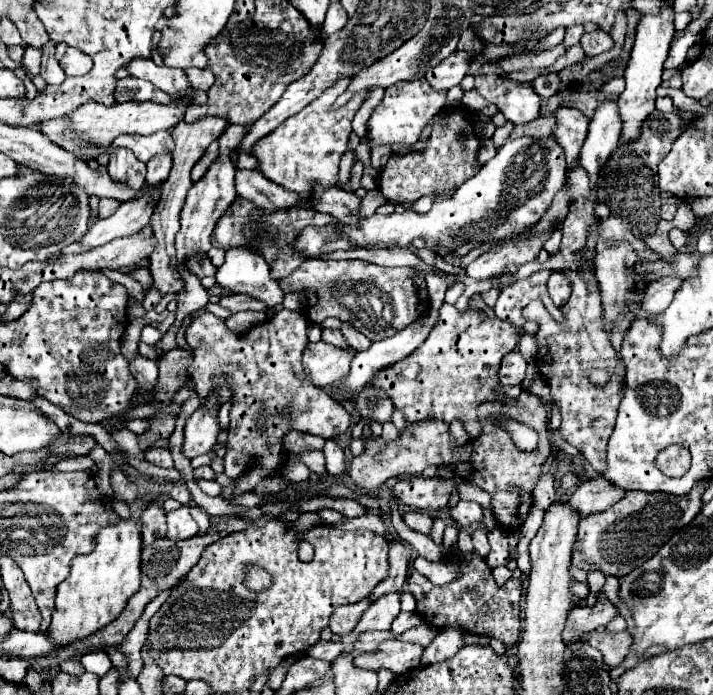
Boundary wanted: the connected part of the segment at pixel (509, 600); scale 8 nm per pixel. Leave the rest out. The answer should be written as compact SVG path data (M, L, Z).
M453 552L449 560L457 566L459 574L453 582L445 586L435 586L427 576L419 574L415 568L409 572L407 590L413 592L417 600L417 614L427 626L433 626L437 630L445 628L457 628L469 634L489 636L497 638L505 644L505 648L513 648L519 632L521 632L521 578L509 578L503 586L491 584L491 570L477 552Z

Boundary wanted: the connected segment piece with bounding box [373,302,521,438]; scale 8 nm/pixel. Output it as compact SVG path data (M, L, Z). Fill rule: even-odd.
M445 302L435 328L419 350L379 372L379 378L375 378L373 384L387 390L393 406L405 414L407 422L441 420L451 424L453 420L461 420L467 434L477 438L483 434L483 426L477 416L477 408L483 402L497 400L507 406L515 406L515 398L499 390L501 382L497 374L503 356L517 348L521 336L513 324L487 314L481 318L481 314L485 312L471 304L465 312L459 312L453 304Z

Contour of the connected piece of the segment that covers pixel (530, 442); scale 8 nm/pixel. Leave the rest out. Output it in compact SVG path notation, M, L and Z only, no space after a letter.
M499 416L499 420L503 422L503 426L509 430L509 434L511 434L511 440L517 444L517 448L521 448L521 450L535 450L537 448L537 432L535 430L531 430L529 426L525 426L525 424L519 424L519 422L515 422L515 420L507 420L507 418L503 418L503 416Z

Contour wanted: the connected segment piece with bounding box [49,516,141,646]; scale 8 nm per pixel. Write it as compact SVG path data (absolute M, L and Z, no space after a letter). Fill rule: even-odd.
M117 518L115 524L109 524L99 530L95 536L95 548L89 554L81 554L71 564L71 574L57 586L57 604L55 614L49 626L51 636L59 642L59 646L69 646L71 642L77 642L79 638L85 638L87 634L93 634L95 630L103 628L107 622L115 620L123 606L127 604L127 598L139 590L141 582L141 526L135 518Z

